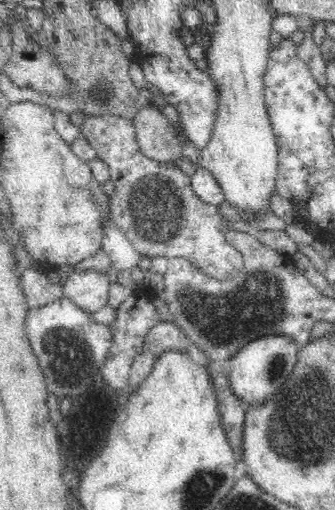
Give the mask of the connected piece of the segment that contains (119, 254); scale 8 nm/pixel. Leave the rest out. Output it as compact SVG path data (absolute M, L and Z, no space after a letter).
M111 219L103 225L103 246L101 249L105 252L118 270L129 269L137 266L140 253L132 246L130 240L126 237Z

